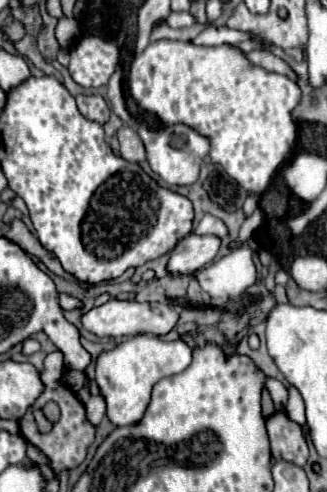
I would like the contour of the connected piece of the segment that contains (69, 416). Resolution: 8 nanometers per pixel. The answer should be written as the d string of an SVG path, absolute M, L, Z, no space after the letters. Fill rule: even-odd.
M51 352L47 354L45 358L45 370L41 372L41 380L45 384L45 392L43 396L37 399L37 404L34 404L31 408L27 410L27 414L19 420L19 426L21 426L21 436L31 442L33 446L37 446L49 460L51 460L51 468L59 474L61 470L71 470L71 468L77 468L85 456L87 456L87 448L93 444L93 438L95 438L95 426L91 426L87 420L85 420L85 408L83 404L77 400L77 396L59 382L61 374L65 372L65 366L63 366L63 354L61 352ZM55 402L61 410L61 418L53 424L51 432L47 434L41 434L37 430L37 424L35 424L33 410L42 409L44 404Z

